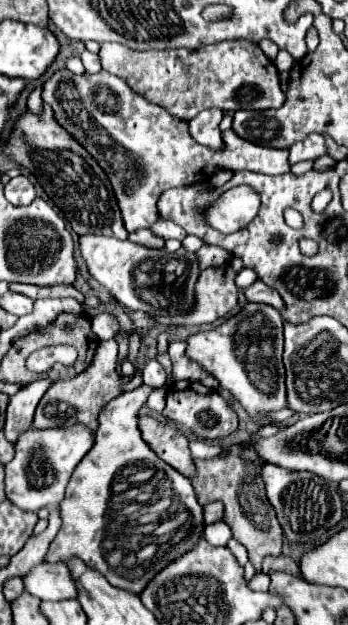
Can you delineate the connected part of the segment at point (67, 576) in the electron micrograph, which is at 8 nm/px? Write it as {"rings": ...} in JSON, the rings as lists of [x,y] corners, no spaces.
{"rings":[[[40,564],[24,576],[24,588],[40,600],[78,598],[78,586],[66,564]]]}

